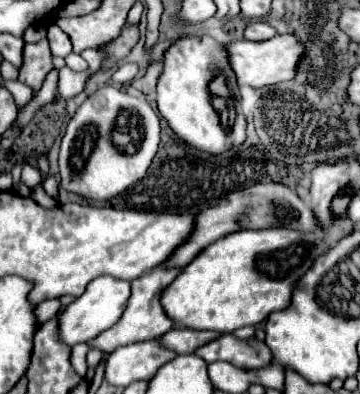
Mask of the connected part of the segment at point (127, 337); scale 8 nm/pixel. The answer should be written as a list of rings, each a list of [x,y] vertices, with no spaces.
[[[180,268],[170,270],[170,272],[158,272],[158,270],[150,270],[144,276],[140,276],[138,280],[132,282],[132,294],[126,302],[126,308],[120,316],[120,320],[110,326],[108,330],[100,332],[98,336],[94,336],[92,340],[88,340],[88,348],[98,348],[100,352],[108,354],[112,350],[116,350],[118,346],[126,346],[126,344],[134,344],[134,342],[144,342],[144,340],[158,340],[158,336],[164,336],[170,330],[170,320],[166,320],[162,308],[160,308],[160,300],[158,296],[162,294],[162,288],[166,288],[166,284],[170,284],[170,280],[174,280],[174,274],[178,274]]]

